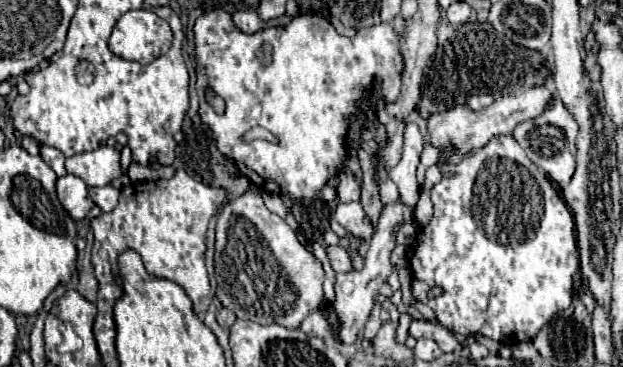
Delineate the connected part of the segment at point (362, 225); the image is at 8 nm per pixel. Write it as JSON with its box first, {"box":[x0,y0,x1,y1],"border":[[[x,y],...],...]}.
{"box":[334,202,374,240],"border":[[[342,202],[342,204],[338,204],[336,212],[334,212],[334,218],[336,218],[336,222],[348,234],[352,234],[356,238],[370,240],[372,234],[374,234],[372,222],[366,216],[366,212],[364,212],[364,208],[362,208],[360,202]]]}

